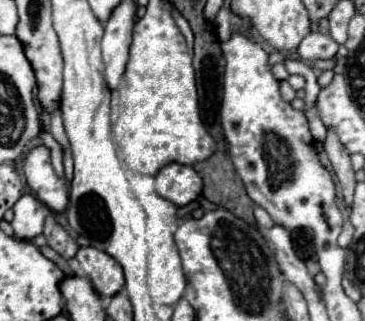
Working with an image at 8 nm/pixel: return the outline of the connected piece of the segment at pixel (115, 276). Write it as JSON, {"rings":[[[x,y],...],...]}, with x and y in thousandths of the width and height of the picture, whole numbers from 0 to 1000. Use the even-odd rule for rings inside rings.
{"rings":[[[219,769],[208,807],[225,832],[225,850],[258,882],[274,919],[307,925],[340,894],[334,832],[296,788],[263,769]]]}

